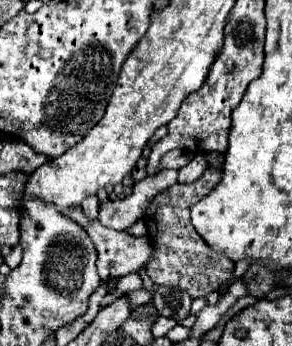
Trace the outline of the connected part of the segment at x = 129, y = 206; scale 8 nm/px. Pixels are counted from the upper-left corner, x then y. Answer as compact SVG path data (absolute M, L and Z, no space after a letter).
M161 170L153 176L143 178L133 186L131 196L115 198L99 208L99 222L113 230L129 230L139 218L143 218L147 204L157 192L171 188L177 182L177 170Z

